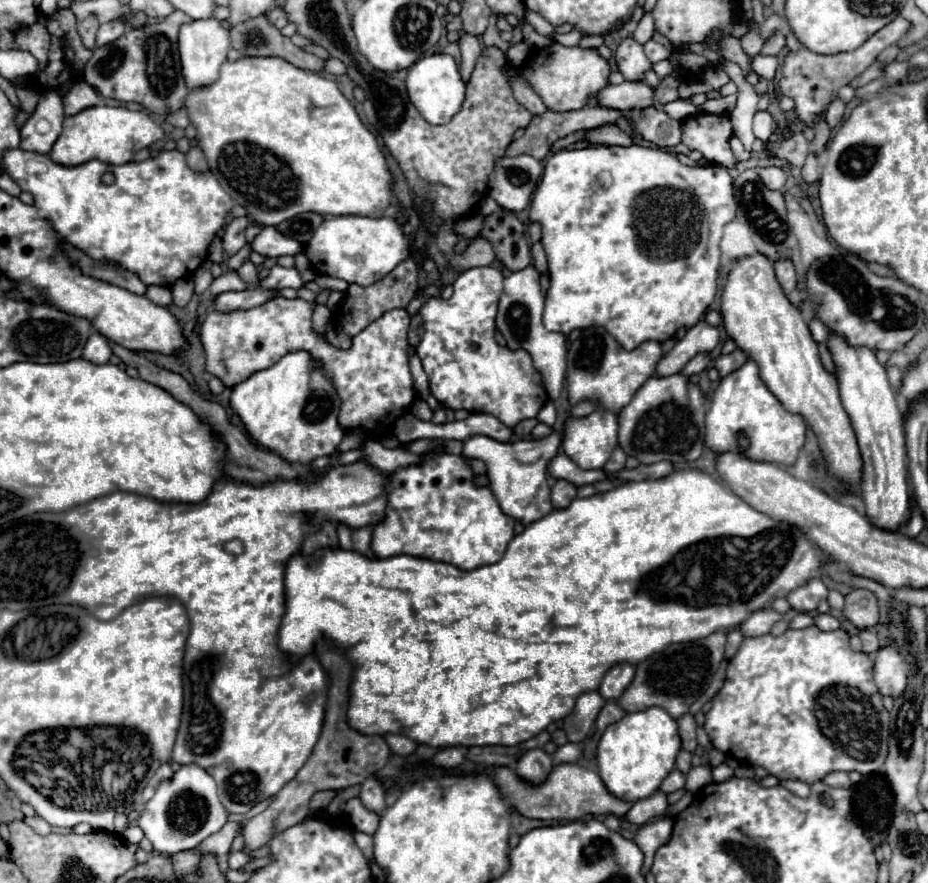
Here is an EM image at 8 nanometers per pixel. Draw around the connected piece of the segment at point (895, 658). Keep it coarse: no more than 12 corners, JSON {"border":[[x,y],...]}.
{"border":[[894,645],[874,655],[874,683],[884,697],[906,689],[908,665]]}

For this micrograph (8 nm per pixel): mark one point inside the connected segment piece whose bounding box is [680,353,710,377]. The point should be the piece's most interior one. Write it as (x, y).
(702, 360)

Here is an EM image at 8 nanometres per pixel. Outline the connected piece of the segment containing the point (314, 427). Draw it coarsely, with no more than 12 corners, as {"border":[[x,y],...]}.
{"border":[[292,351],[232,387],[254,441],[286,461],[346,433],[332,379]]}

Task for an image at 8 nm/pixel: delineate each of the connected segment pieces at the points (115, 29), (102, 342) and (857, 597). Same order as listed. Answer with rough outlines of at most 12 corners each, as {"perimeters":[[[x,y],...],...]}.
{"perimeters":[[[122,19],[100,25],[96,41],[108,45],[128,29]],[[92,333],[82,357],[94,365],[108,363],[110,351],[100,333]],[[852,589],[844,617],[858,629],[878,625],[874,593]]]}

